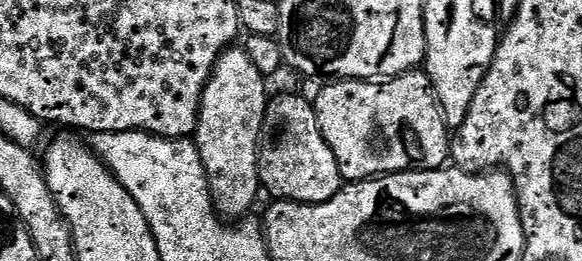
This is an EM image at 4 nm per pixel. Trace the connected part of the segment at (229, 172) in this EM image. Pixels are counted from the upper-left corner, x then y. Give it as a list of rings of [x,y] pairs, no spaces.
[[[231,47],[220,55],[216,67],[206,84],[202,96],[202,106],[198,112],[198,132],[196,144],[200,151],[200,159],[204,163],[206,182],[210,188],[210,198],[214,210],[223,219],[242,219],[254,205],[254,200],[260,194],[258,179],[258,144],[262,141],[262,124],[266,114],[267,78],[260,71],[256,71],[256,63],[248,59],[245,48]]]

